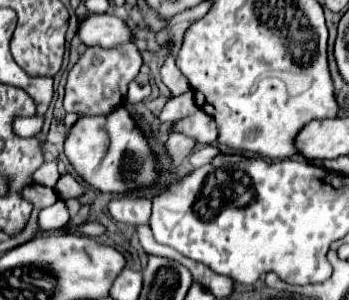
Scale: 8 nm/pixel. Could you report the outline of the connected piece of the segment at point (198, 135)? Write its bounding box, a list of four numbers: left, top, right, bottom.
[169,110,217,144]

